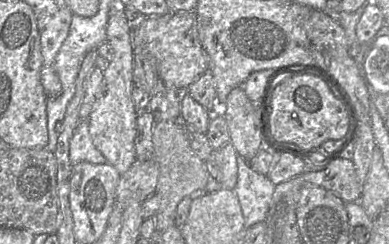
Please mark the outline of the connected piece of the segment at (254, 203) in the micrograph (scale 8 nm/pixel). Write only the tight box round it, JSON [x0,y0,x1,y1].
[233,155,275,228]

